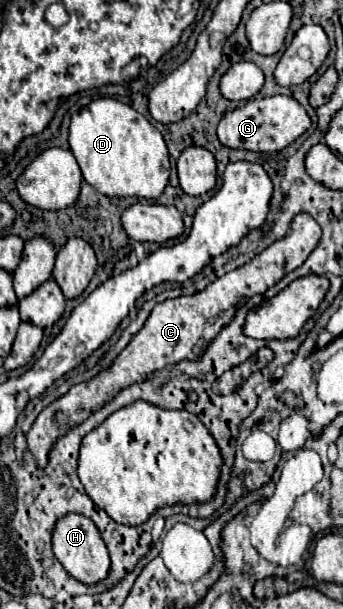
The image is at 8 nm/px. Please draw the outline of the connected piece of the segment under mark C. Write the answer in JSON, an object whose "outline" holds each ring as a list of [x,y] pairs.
{"outline":[[[300,213],[292,219],[288,235],[284,235],[284,239],[276,239],[252,261],[226,273],[224,277],[218,277],[206,289],[194,295],[180,295],[176,299],[166,299],[158,303],[146,319],[144,327],[132,337],[132,341],[122,349],[122,353],[112,361],[108,369],[100,371],[86,383],[74,385],[66,395],[58,397],[48,407],[44,407],[42,413],[36,417],[32,429],[26,435],[26,441],[38,465],[44,467],[48,463],[48,453],[58,437],[66,435],[72,427],[82,423],[94,409],[110,401],[120,389],[144,381],[150,373],[164,369],[172,363],[178,363],[182,359],[198,359],[198,355],[204,353],[204,349],[218,335],[218,331],[230,323],[240,305],[244,305],[252,295],[264,293],[286,273],[294,271],[306,261],[310,251],[318,245],[320,235],[320,225],[308,213]]]}

